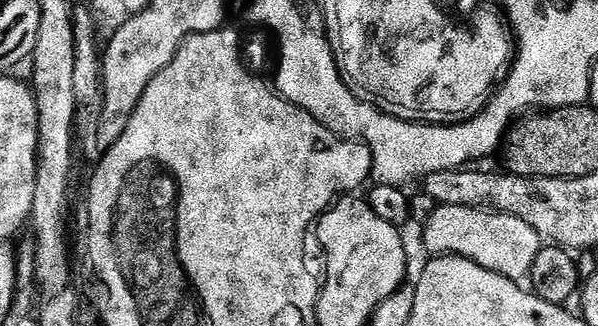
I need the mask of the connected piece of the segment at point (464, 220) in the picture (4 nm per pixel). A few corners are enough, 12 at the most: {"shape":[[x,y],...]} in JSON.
{"shape":[[437,206],[429,256],[457,255],[517,281],[540,235],[483,207]]}

